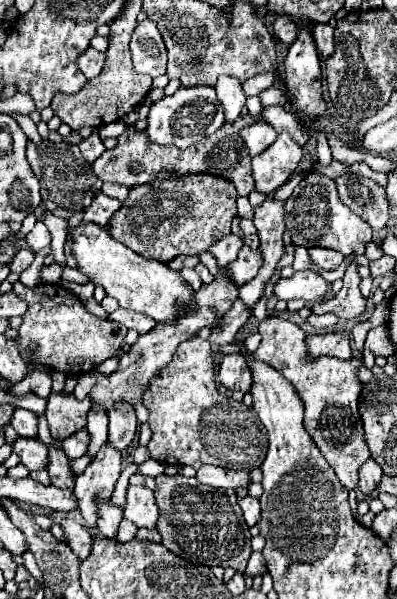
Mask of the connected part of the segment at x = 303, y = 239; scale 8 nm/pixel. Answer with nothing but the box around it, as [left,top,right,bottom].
[285,174,371,256]

